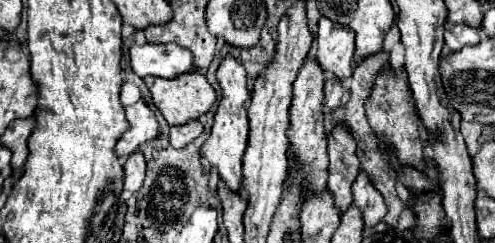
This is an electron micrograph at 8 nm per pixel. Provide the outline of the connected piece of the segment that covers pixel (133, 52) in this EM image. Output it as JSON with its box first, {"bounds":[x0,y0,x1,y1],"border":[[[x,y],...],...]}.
{"bounds":[129,44,195,78],"border":[[[133,44],[129,48],[129,64],[139,78],[143,76],[171,78],[177,76],[179,72],[195,70],[191,68],[191,52],[179,48],[177,44],[167,44],[167,46]]]}

